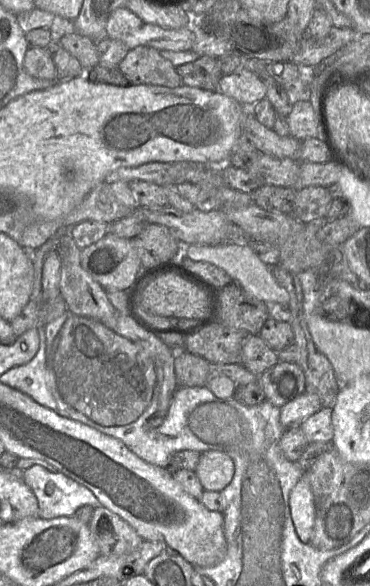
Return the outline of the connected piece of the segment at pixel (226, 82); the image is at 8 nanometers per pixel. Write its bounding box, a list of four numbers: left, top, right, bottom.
[218,68,266,108]

